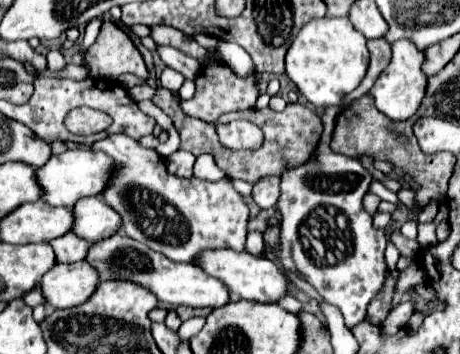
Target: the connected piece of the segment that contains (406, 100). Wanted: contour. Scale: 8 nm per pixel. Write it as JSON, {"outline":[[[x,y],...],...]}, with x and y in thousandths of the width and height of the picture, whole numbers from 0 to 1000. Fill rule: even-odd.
{"outline":[[[878,107],[878,113],[852,119],[852,169],[804,254],[804,266],[817,282],[817,305],[830,322],[839,322],[848,339],[883,339],[904,322],[904,311],[922,277],[922,260],[926,260],[926,209],[917,203],[922,164],[926,164],[922,147],[909,141],[896,124],[896,113]]]}

